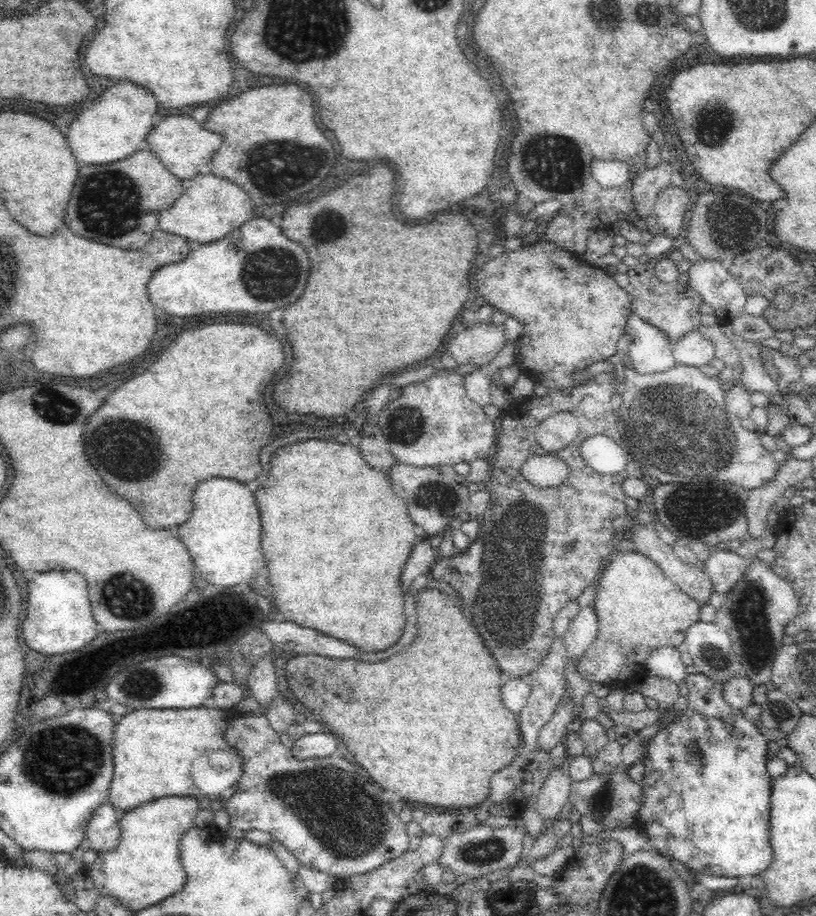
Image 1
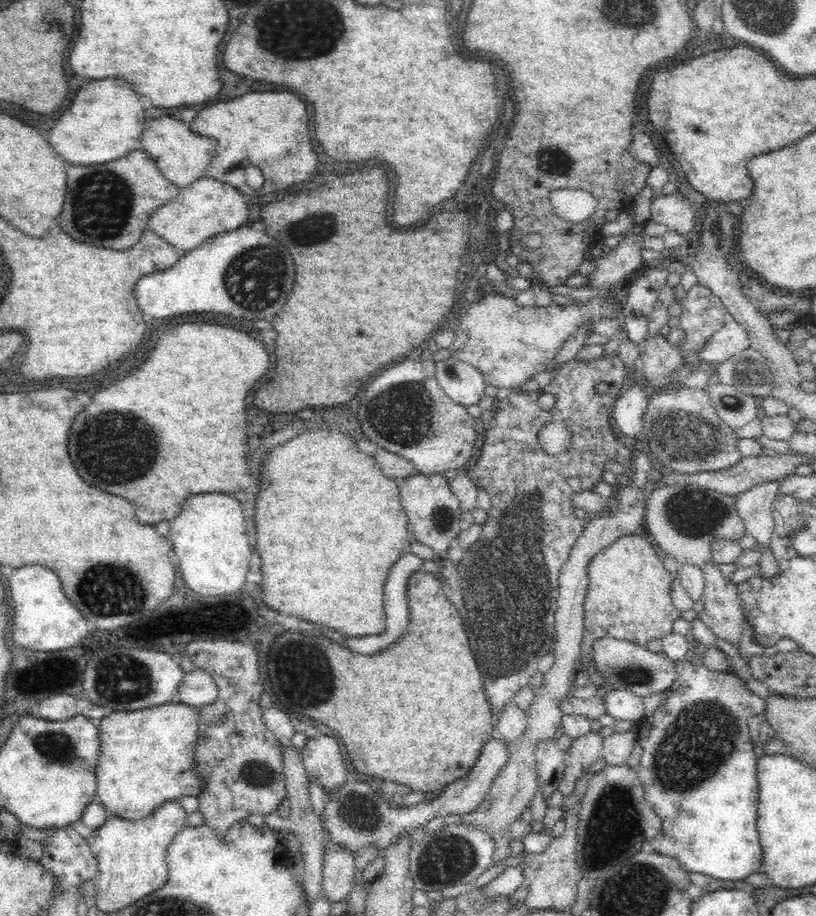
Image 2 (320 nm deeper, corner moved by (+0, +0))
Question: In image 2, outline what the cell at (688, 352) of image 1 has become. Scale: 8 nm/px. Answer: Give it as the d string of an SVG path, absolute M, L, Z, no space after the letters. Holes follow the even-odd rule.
M727 319L699 350L699 357L706 362L721 363L748 347L749 334L736 321Z

